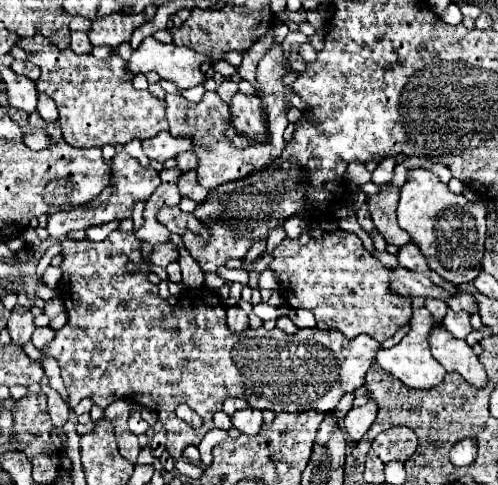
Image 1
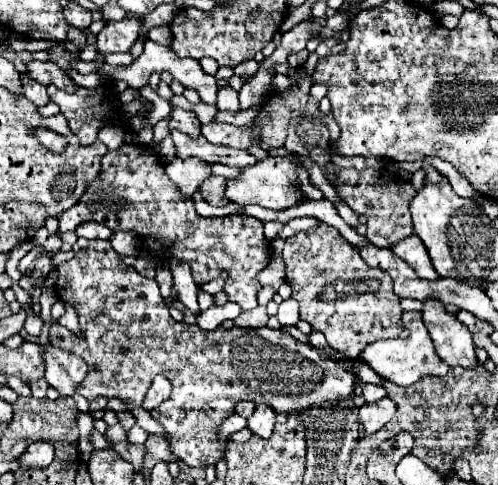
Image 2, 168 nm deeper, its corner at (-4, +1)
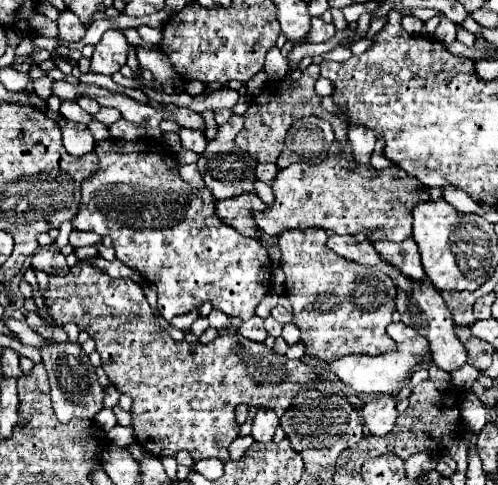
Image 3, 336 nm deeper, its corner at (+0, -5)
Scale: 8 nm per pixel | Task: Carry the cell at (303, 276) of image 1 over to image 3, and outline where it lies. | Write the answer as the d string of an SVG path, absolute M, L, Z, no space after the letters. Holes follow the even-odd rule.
M286 230L278 238L282 250L280 266L286 274L286 298L292 302L294 324L300 328L306 354L324 362L334 362L346 354L384 354L396 348L396 342L386 334L386 326L392 322L392 312L396 310L396 286L380 270L358 266L328 250L326 238L324 230Z

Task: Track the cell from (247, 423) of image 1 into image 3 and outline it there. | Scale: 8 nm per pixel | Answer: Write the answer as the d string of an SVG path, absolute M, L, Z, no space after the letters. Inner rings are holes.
M258 408L252 420L252 438L256 442L268 444L274 436L274 430L278 426L278 416L272 408Z

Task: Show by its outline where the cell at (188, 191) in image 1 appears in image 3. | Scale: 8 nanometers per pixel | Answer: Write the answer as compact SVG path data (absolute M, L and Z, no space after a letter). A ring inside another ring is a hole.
M244 192L240 196L234 196L234 198L226 198L226 200L216 200L216 208L214 208L214 214L228 226L236 228L240 234L246 234L246 236L256 236L256 222L252 220L250 212L252 210L264 210L264 202L252 194L252 192Z

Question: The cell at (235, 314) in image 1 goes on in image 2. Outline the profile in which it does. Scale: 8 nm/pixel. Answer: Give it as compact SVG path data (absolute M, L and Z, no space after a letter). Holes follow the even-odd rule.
M258 306L254 308L252 312L242 312L236 320L234 320L236 326L240 328L262 328L268 324L268 314L266 314L266 308L264 306Z

